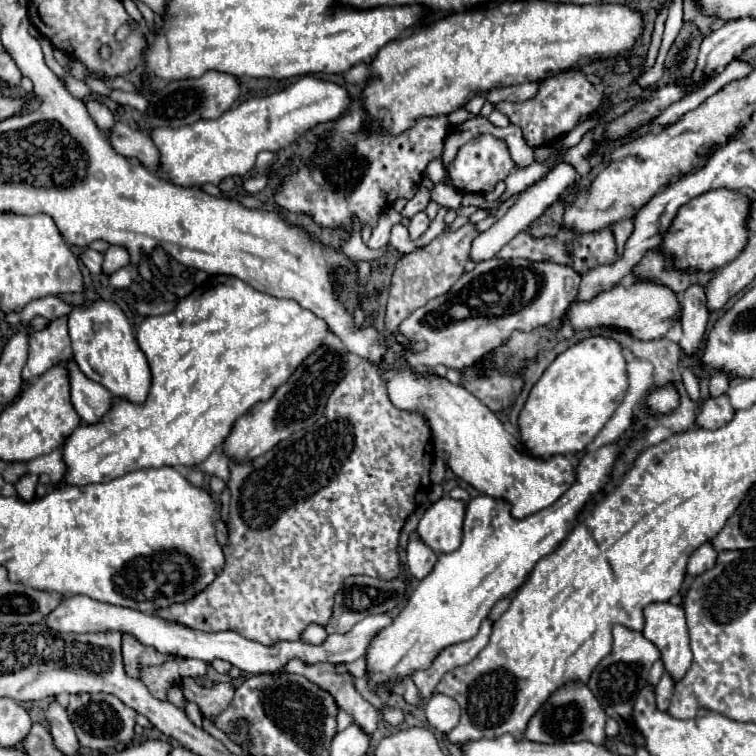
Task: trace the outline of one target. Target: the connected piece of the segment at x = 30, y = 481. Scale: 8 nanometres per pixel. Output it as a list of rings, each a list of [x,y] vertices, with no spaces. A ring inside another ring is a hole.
[[[26,474],[24,478],[20,478],[20,482],[16,484],[16,488],[18,488],[18,496],[22,500],[26,500],[26,502],[34,500],[34,488],[36,488],[38,479],[38,476],[30,476],[30,474]]]

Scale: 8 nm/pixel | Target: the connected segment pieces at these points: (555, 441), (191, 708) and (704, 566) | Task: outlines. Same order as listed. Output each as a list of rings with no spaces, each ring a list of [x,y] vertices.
[[[588,336],[572,344],[566,352],[556,356],[556,360],[542,374],[542,378],[532,386],[526,406],[520,412],[520,420],[518,420],[522,444],[528,448],[532,456],[538,458],[582,452],[604,428],[604,424],[610,420],[614,410],[620,406],[620,402],[626,396],[626,390],[628,390],[628,374],[626,374],[624,348],[616,340],[604,336]]]
[[[184,702],[184,712],[186,716],[196,724],[196,726],[202,726],[202,714],[200,714],[200,708],[194,704],[194,702]]]
[[[710,542],[702,544],[702,546],[690,556],[690,560],[688,560],[688,574],[690,574],[690,576],[698,576],[698,574],[714,568],[716,556],[718,556],[718,552],[714,550],[714,546],[712,546]]]

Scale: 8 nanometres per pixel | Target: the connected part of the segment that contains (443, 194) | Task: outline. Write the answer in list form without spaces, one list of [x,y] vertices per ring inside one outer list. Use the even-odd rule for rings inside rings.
[[[438,184],[438,186],[434,186],[434,190],[432,190],[432,200],[434,200],[438,206],[458,208],[460,202],[462,202],[462,194],[456,192],[452,186]]]

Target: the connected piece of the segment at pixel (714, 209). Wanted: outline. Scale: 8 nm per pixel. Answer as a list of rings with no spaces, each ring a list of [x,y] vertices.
[[[716,188],[704,192],[678,210],[662,248],[674,254],[674,264],[682,270],[718,270],[746,248],[750,234],[746,228],[750,206],[752,198],[742,190]]]

